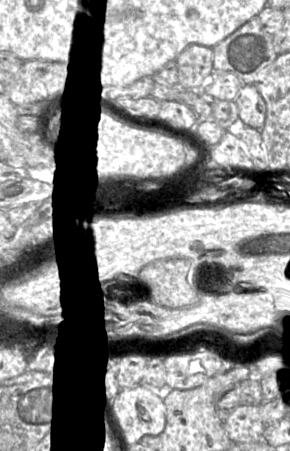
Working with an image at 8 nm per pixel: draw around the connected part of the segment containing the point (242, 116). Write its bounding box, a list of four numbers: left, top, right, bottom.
[234,84,265,129]

